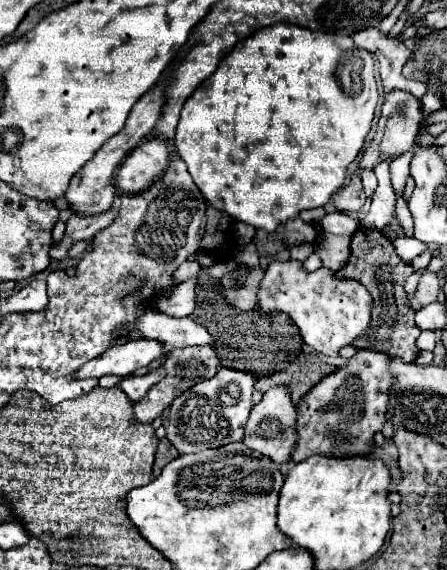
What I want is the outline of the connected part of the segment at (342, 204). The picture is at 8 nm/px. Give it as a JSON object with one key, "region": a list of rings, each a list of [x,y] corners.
{"region":[[[358,175],[350,177],[350,183],[344,185],[334,197],[334,205],[338,211],[360,211],[366,203],[366,193],[362,189],[362,181]]]}

